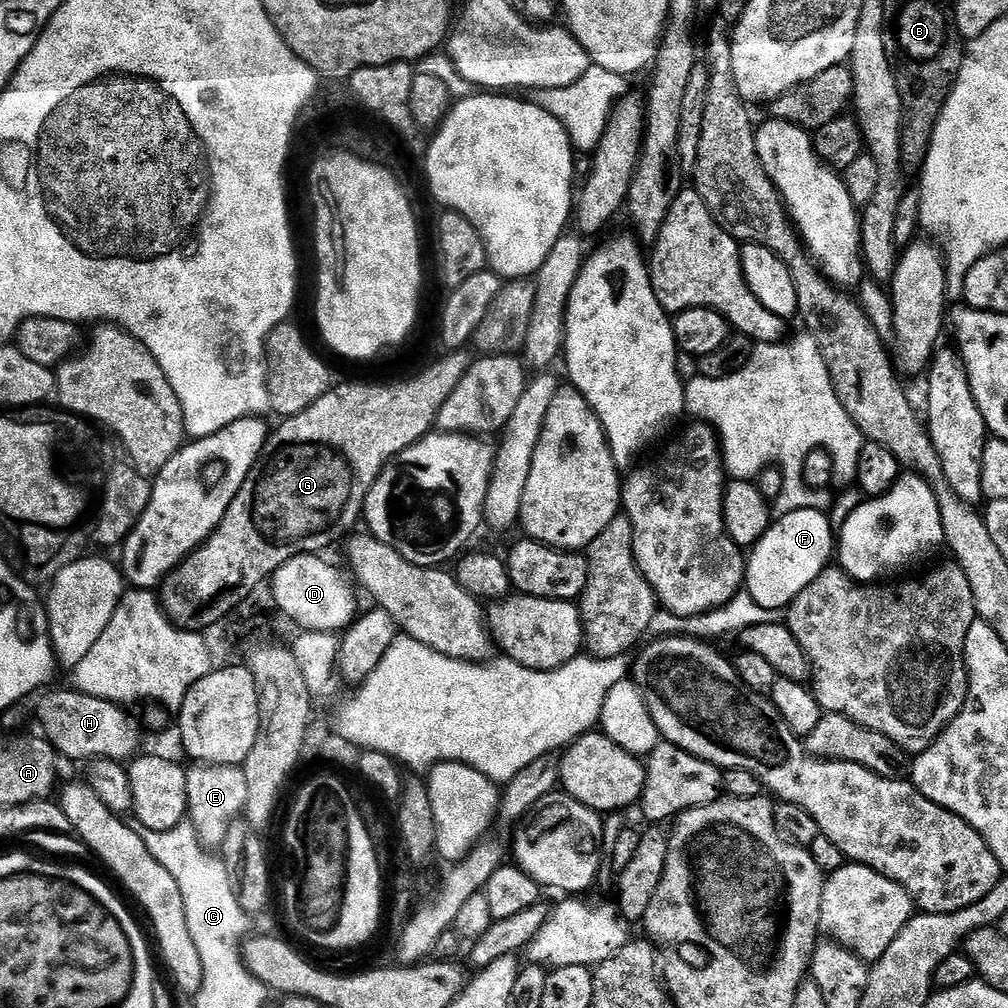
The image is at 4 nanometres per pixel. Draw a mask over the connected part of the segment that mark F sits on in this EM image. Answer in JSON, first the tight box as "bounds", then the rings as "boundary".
{"bounds":[746,509,834,609],"boundary":[[[818,509],[798,510],[781,520],[769,523],[766,534],[754,545],[746,560],[746,591],[758,606],[787,609],[796,595],[806,590],[806,586],[810,586],[810,582],[814,582],[814,578],[818,578],[818,574],[822,574],[829,567],[831,560],[828,559],[831,556],[833,559],[834,556],[834,524],[832,528],[831,523],[833,521]]]}

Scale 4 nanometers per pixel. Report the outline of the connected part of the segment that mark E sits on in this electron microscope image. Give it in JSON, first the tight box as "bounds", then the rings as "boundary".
{"bounds":[187,764,248,850],"boundary":[[[201,764],[187,769],[188,816],[197,838],[205,849],[216,850],[228,840],[232,823],[241,819],[248,807],[248,783],[243,767],[235,764]]]}

